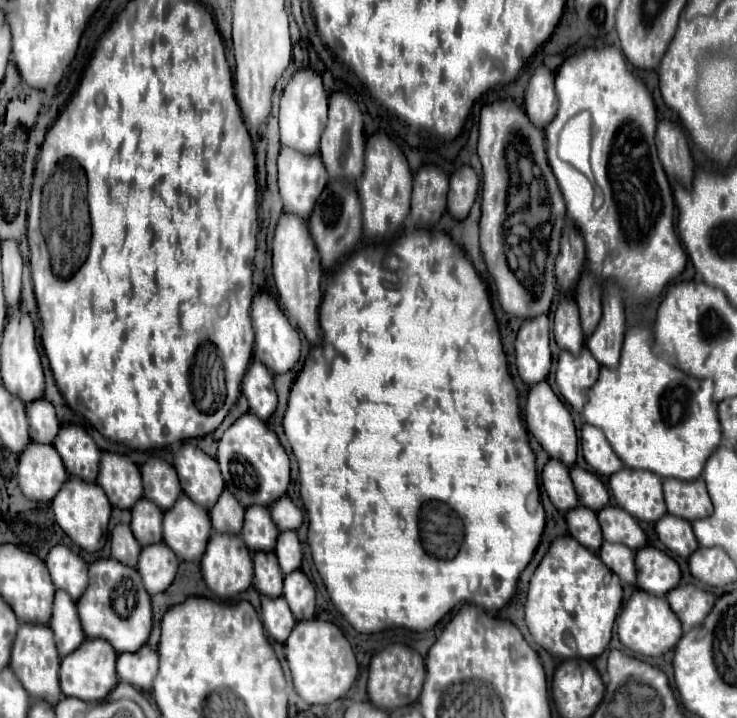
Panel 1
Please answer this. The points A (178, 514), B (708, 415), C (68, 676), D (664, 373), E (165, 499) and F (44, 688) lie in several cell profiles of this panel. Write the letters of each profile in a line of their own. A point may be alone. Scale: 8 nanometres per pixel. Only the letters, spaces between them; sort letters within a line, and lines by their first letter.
A
B D
C
E
F

